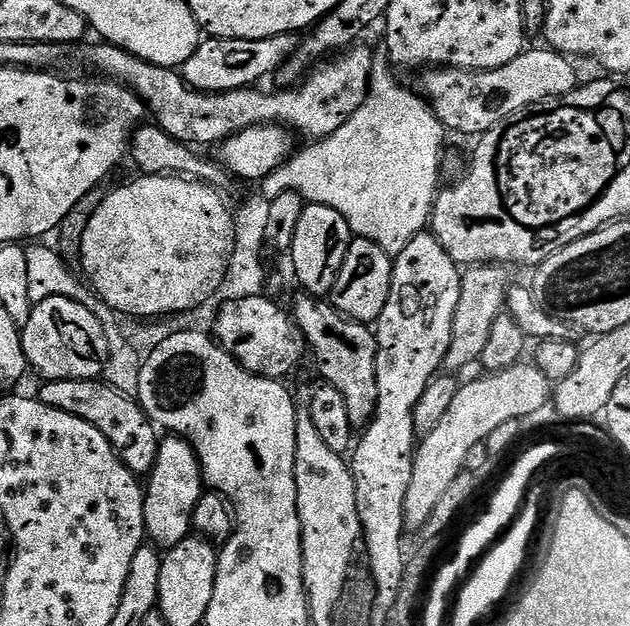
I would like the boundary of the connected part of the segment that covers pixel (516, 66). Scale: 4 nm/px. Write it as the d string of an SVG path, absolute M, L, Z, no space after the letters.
M553 49L523 50L508 65L491 71L465 71L459 67L426 69L418 79L417 90L428 100L434 114L447 132L481 137L500 125L512 113L545 99L566 95L579 86L580 78L574 72L569 58Z

